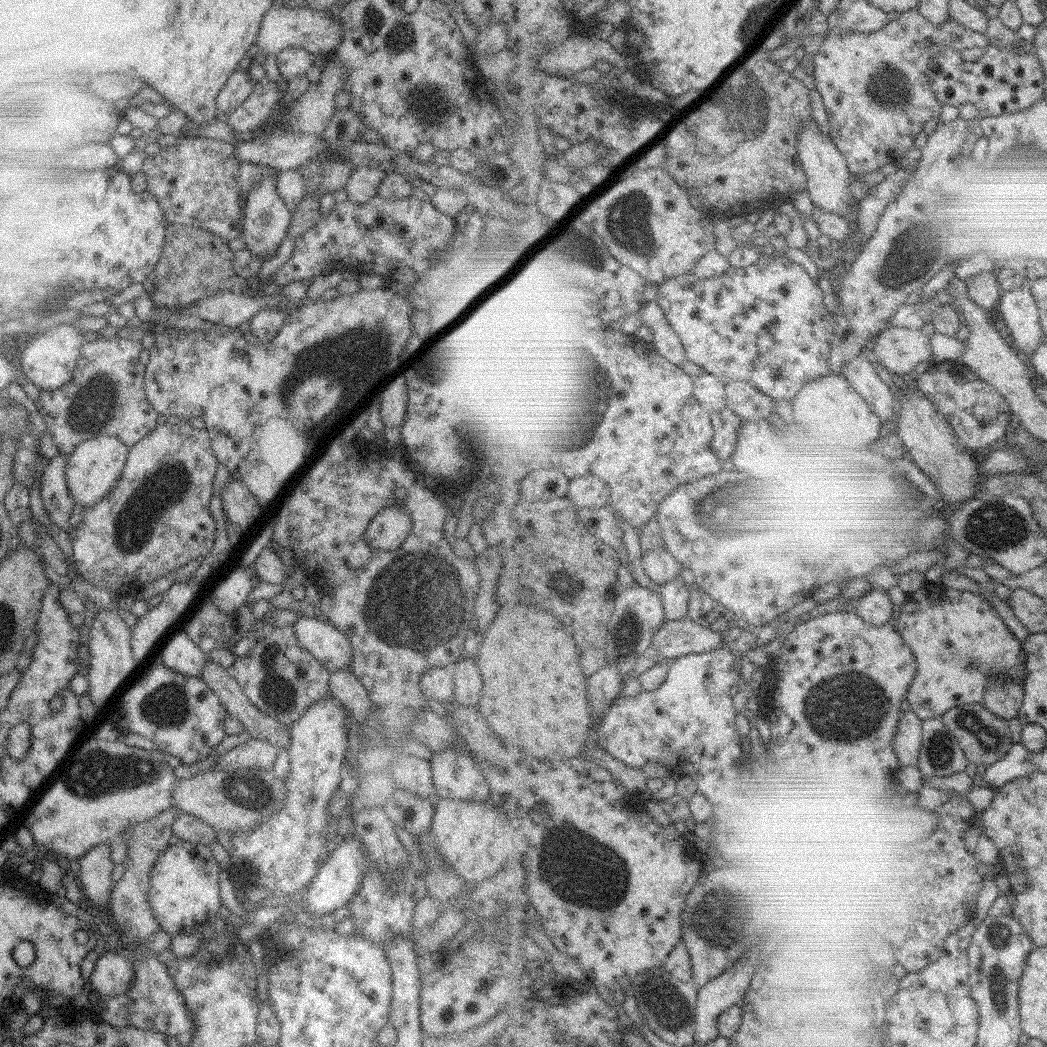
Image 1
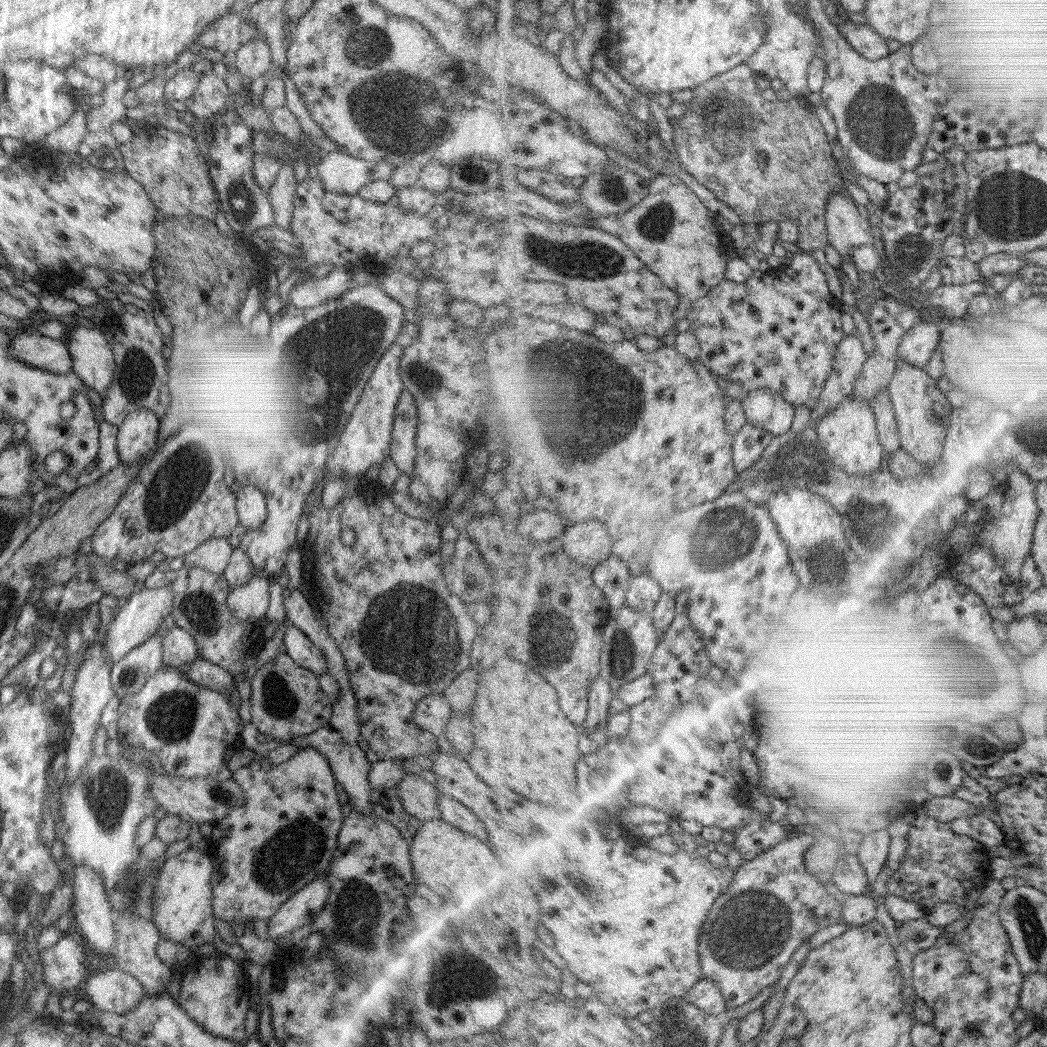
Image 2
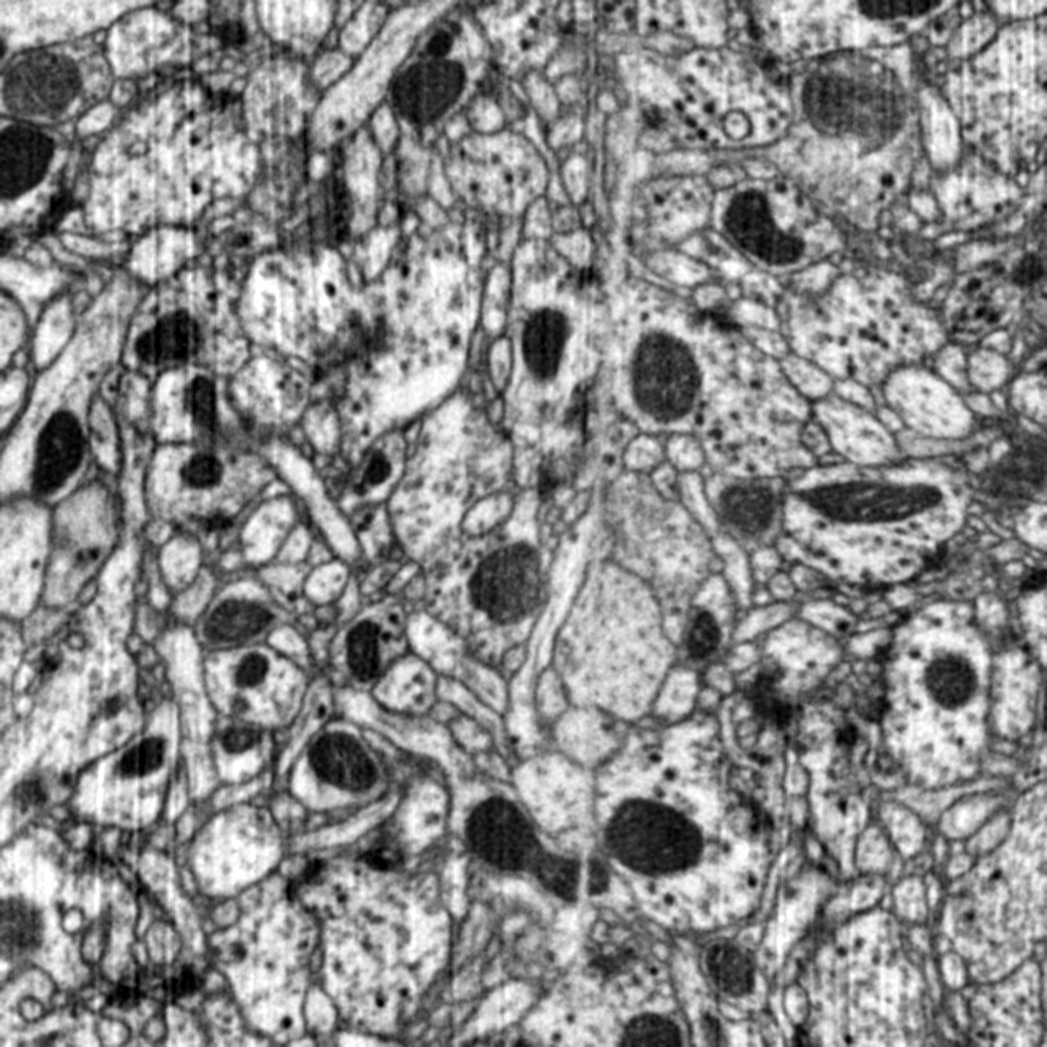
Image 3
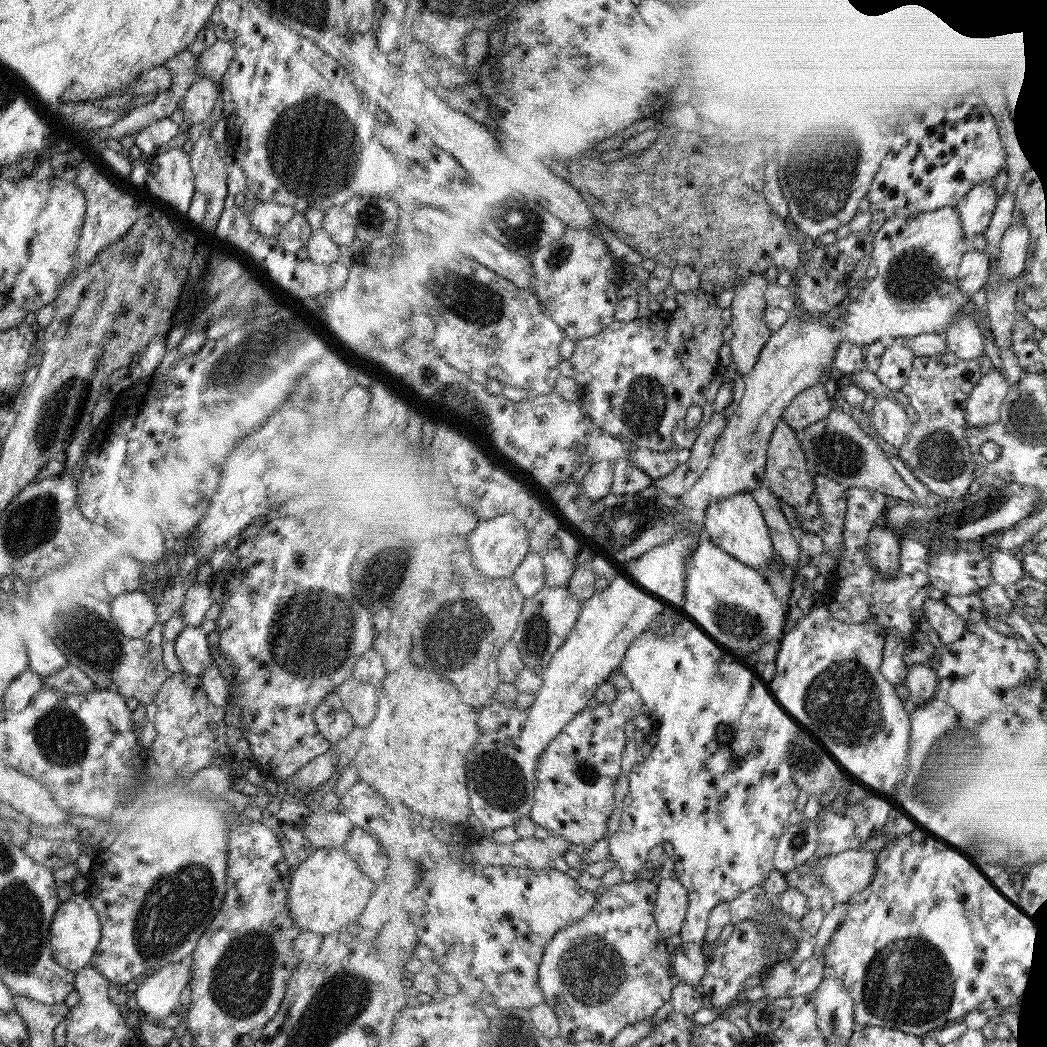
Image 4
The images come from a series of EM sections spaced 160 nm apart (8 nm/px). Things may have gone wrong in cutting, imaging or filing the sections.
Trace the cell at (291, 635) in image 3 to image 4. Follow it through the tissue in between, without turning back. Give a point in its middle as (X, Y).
(44, 658)

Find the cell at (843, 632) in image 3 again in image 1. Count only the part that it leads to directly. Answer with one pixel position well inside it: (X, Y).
(679, 638)

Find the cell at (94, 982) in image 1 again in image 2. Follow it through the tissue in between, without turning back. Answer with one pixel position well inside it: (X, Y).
(112, 991)

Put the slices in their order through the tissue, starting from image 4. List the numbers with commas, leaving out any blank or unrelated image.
4, 2, 1, 3

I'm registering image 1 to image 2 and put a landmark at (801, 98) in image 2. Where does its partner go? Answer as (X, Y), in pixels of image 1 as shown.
(798, 76)

